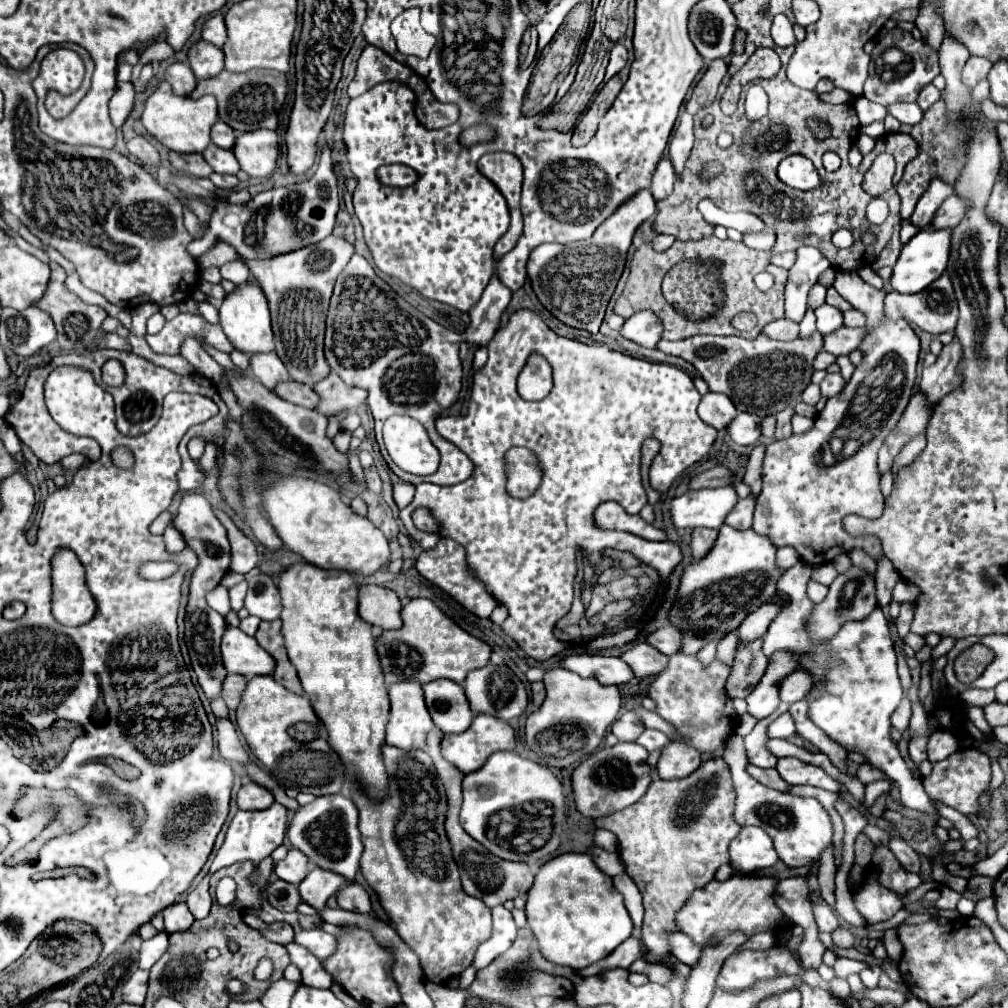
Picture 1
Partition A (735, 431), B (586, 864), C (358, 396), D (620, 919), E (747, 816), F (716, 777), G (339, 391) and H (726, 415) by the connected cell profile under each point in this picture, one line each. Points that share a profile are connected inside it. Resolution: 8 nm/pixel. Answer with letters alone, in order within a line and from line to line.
A
B D
C G
E
F
H

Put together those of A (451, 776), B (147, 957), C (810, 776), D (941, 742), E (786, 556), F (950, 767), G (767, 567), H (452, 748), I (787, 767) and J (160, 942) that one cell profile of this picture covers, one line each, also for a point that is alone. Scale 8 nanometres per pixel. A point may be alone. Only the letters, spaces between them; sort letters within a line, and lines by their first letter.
A
B J
C I
D
E
F
G
H

